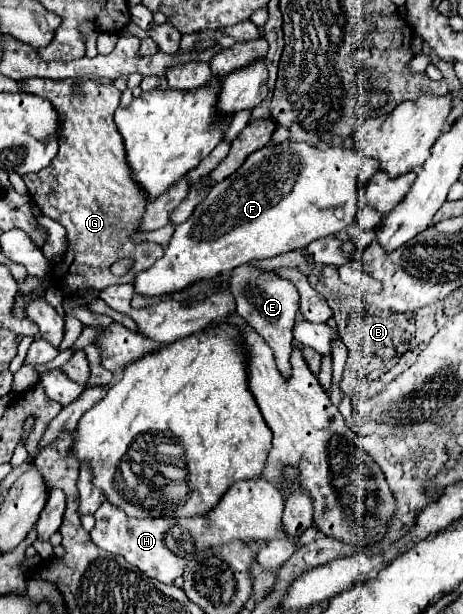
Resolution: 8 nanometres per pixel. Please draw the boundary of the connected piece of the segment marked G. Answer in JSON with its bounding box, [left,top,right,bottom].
[22,78,162,296]

